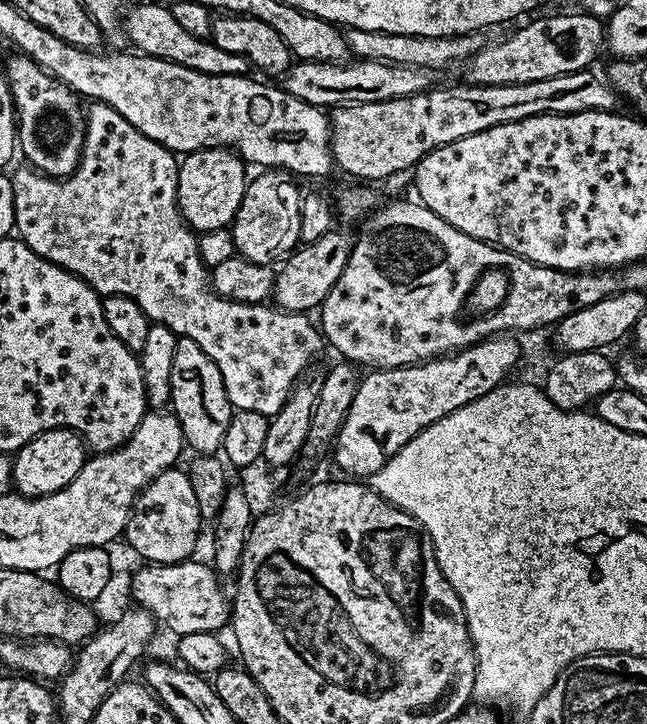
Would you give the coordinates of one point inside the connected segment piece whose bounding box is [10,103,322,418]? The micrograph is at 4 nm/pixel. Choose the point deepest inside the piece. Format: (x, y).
(114, 222)

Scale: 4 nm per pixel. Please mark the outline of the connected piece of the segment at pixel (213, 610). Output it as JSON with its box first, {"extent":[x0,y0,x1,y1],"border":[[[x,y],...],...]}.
{"extent":[132,558,230,637],"border":[[[196,558],[180,561],[179,564],[154,564],[140,566],[132,576],[132,596],[139,607],[147,610],[157,625],[169,628],[173,637],[186,634],[221,631],[220,627],[230,620],[230,596],[224,593],[221,577],[215,567],[199,564]]]}

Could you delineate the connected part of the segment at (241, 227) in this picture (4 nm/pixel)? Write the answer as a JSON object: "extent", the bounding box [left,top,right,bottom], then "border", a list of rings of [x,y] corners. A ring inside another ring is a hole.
{"extent":[230,170,300,266],"border":[[[264,170],[247,181],[238,214],[232,219],[230,231],[237,253],[250,264],[276,266],[288,259],[300,244],[299,192],[283,170]]]}

